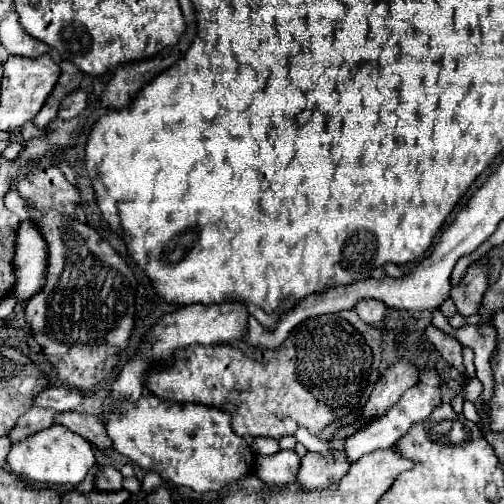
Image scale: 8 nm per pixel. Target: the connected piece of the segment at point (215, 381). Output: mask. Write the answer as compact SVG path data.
M326 314L298 324L278 350L250 350L240 340L230 344L188 346L184 350L178 350L176 360L170 368L156 368L148 376L146 388L166 400L198 402L230 412L232 430L242 438L266 436L280 440L284 436L294 436L300 426L318 436L326 426L354 412L352 408L362 406L368 398L368 392L362 390L370 388L370 370L372 352L362 336L358 336L358 330L338 314Z

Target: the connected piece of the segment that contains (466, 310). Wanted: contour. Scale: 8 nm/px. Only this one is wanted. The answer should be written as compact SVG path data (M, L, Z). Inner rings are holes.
M482 258L482 260L474 262L468 268L462 286L452 288L450 298L454 300L456 310L462 316L470 316L470 314L476 314L478 312L478 304L482 300L482 294L488 288L488 274L490 274L488 260Z

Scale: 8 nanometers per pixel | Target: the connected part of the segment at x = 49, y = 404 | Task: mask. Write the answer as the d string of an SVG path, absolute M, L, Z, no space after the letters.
M58 386L58 388L46 388L42 390L32 406L40 406L40 408L52 408L56 412L64 412L64 410L76 410L84 400L82 392L76 392L74 388L68 386Z

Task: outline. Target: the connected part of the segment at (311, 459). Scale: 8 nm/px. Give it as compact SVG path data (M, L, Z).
M306 454L300 462L300 470L296 476L296 482L300 488L326 488L330 484L336 484L350 468L350 462L344 454L336 454L334 460L324 460L322 456Z

